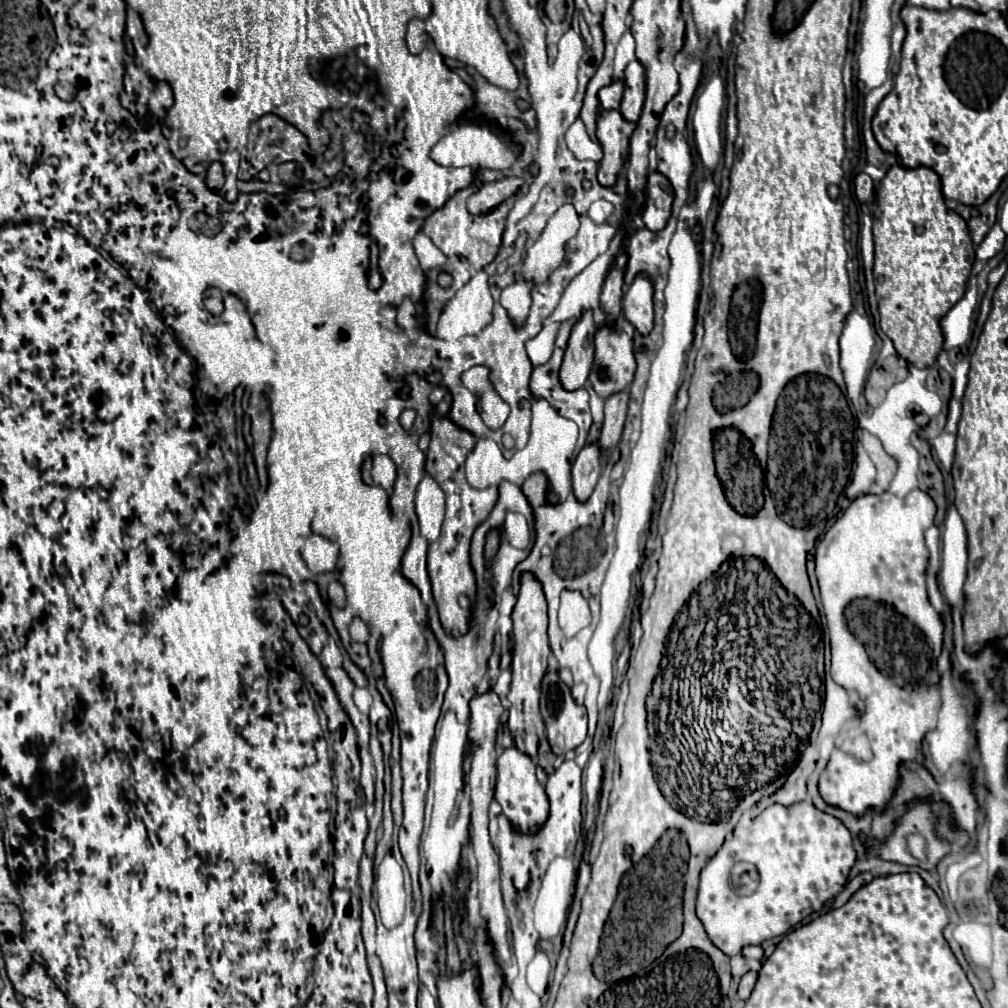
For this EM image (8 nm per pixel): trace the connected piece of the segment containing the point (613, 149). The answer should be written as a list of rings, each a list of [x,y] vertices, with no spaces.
[[[607,111],[597,121],[597,139],[603,147],[603,161],[599,163],[599,183],[613,187],[617,175],[629,157],[629,139],[635,131],[635,123],[629,123],[619,111]]]

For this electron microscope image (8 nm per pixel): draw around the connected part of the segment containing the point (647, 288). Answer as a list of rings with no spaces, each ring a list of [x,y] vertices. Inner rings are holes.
[[[639,273],[625,293],[623,313],[641,335],[653,329],[653,283],[645,273]]]

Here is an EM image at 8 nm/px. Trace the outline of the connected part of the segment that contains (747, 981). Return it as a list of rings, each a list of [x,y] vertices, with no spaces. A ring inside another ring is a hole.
[[[749,971],[743,979],[741,979],[741,985],[739,985],[739,997],[741,999],[747,999],[749,993],[753,991],[755,987],[755,981],[757,981],[757,971]]]

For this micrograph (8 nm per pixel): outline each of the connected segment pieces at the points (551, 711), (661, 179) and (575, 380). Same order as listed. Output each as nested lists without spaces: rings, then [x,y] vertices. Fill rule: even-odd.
[[[547,671],[541,683],[541,715],[547,727],[547,739],[555,755],[563,755],[583,743],[587,735],[587,711],[583,705],[577,705],[573,701],[571,689],[553,671]]]
[[[659,171],[647,175],[645,185],[645,203],[641,207],[641,217],[647,229],[661,231],[671,217],[673,203],[673,187],[669,187],[669,179]]]
[[[587,311],[573,327],[567,351],[561,363],[559,381],[567,391],[577,391],[585,385],[591,363],[593,363],[593,335],[595,335],[593,313]]]

